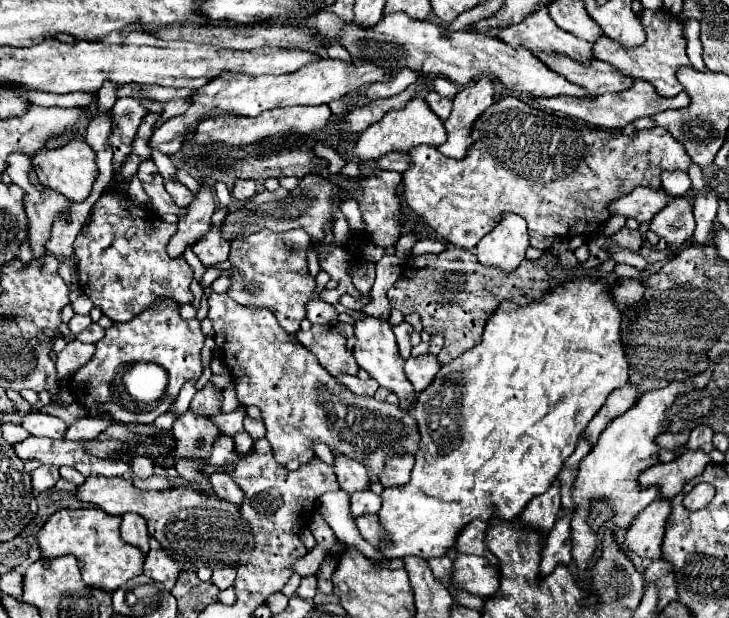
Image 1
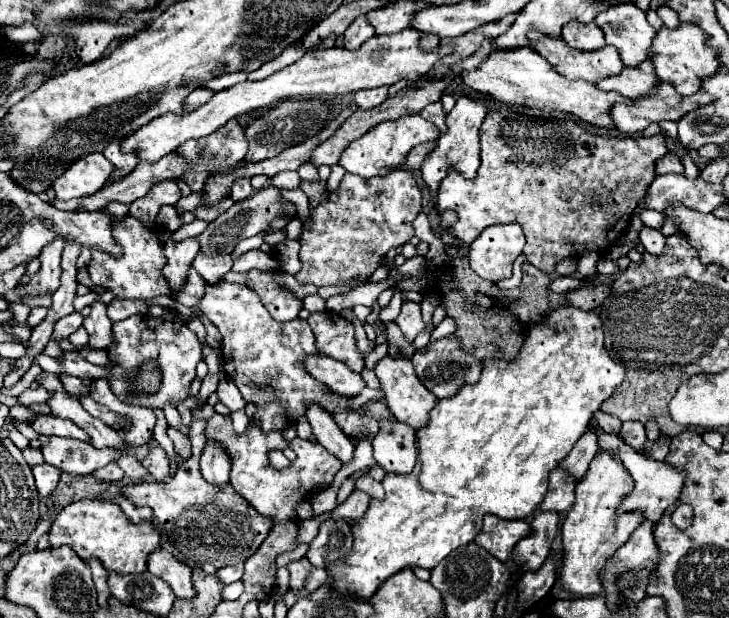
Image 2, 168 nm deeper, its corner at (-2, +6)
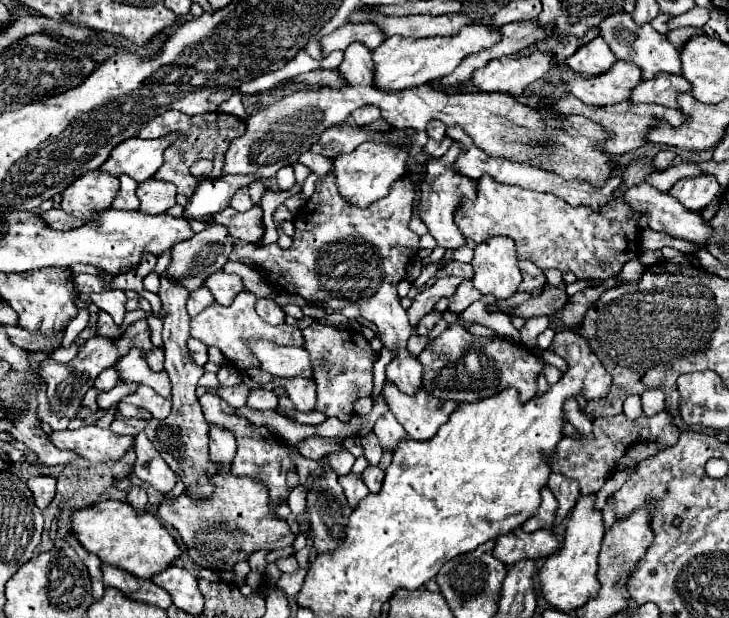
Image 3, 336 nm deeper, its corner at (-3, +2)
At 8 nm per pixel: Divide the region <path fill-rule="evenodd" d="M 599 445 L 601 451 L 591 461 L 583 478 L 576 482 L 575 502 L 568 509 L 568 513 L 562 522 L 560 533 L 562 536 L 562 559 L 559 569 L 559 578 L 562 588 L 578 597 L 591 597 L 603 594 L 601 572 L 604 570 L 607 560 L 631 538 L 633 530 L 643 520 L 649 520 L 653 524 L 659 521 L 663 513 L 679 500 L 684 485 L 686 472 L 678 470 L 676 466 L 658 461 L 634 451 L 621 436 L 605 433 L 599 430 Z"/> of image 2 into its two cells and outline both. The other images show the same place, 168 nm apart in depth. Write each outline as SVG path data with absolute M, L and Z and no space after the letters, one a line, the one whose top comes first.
M599 430L599 445L601 449L606 451L616 451L619 454L619 460L627 469L627 472L634 479L634 488L627 497L624 498L618 512L630 512L631 510L640 510L644 515L644 520L649 520L653 524L659 521L659 518L663 516L663 513L667 511L668 507L671 507L673 503L679 500L680 493L682 491L682 485L684 485L686 472L684 470L678 470L676 466L667 464L664 461L658 461L642 455L638 451L634 451L621 436L617 434L605 433Z
M601 449L597 456L591 461L587 472L583 478L576 482L575 502L568 509L568 513L562 522L560 533L562 536L562 559L563 563L559 569L559 578L562 582L562 588L578 597L591 597L603 594L601 572L604 570L607 560L631 538L633 530L637 528L644 520L644 515L640 510L631 510L630 512L618 512L618 507L622 504L625 497L631 493L634 488L634 479L627 472L623 463L619 460L619 454L616 451L606 451Z

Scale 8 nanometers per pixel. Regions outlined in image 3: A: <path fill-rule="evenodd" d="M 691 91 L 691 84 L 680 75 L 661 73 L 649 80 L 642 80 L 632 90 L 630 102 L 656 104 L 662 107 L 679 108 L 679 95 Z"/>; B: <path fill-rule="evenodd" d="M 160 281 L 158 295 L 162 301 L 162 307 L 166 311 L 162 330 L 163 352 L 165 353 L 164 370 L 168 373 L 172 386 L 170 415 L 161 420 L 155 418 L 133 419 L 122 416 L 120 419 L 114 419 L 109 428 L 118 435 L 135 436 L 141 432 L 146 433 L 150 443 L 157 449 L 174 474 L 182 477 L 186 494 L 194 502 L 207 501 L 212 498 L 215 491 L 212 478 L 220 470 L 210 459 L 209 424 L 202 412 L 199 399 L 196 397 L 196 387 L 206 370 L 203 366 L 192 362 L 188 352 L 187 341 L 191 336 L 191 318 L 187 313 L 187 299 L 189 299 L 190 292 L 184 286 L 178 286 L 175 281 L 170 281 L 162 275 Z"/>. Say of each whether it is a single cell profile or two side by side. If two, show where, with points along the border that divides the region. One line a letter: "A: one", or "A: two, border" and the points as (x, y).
A: one
B: one

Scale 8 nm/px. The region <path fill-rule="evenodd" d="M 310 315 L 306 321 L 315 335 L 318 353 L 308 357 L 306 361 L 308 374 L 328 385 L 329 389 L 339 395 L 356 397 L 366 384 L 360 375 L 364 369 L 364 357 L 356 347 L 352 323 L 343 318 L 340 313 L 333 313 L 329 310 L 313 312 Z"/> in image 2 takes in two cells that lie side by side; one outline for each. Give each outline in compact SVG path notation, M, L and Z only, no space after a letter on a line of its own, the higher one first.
M325 310L310 313L306 320L316 339L319 353L342 362L351 371L364 369L364 357L356 347L354 327L340 313Z
M317 353L306 361L308 374L328 385L335 393L347 397L356 397L365 388L365 380L360 373L351 371L342 362Z

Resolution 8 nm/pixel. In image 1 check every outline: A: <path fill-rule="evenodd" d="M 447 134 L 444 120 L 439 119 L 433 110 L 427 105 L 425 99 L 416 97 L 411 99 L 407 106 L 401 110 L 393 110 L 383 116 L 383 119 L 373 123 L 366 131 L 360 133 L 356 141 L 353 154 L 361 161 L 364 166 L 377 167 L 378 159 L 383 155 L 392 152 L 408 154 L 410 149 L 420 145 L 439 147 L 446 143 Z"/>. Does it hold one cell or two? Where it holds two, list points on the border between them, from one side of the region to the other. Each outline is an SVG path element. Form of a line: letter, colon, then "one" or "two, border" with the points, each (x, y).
A: one

